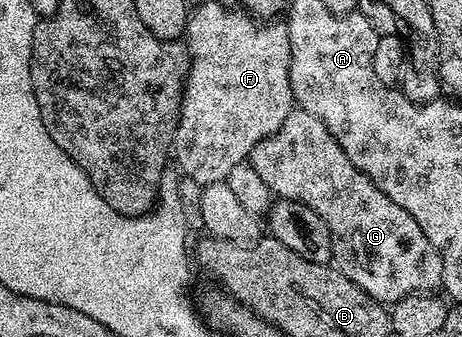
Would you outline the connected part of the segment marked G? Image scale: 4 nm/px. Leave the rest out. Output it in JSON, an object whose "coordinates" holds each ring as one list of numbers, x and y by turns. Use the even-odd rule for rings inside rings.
{"coordinates":[[292,109,278,132,255,145,249,161,253,168,257,168,261,180,269,184,275,198,303,202,325,220,331,237,334,265,369,296,384,304,394,304,410,294,426,294,442,287,441,256,437,248,429,244,429,236,421,232,421,224,417,224,401,204,393,204,393,200,389,200,389,196,385,196,385,192,365,176,365,172,355,167,353,160,341,152,341,144,333,140,332,133,312,113]]}

